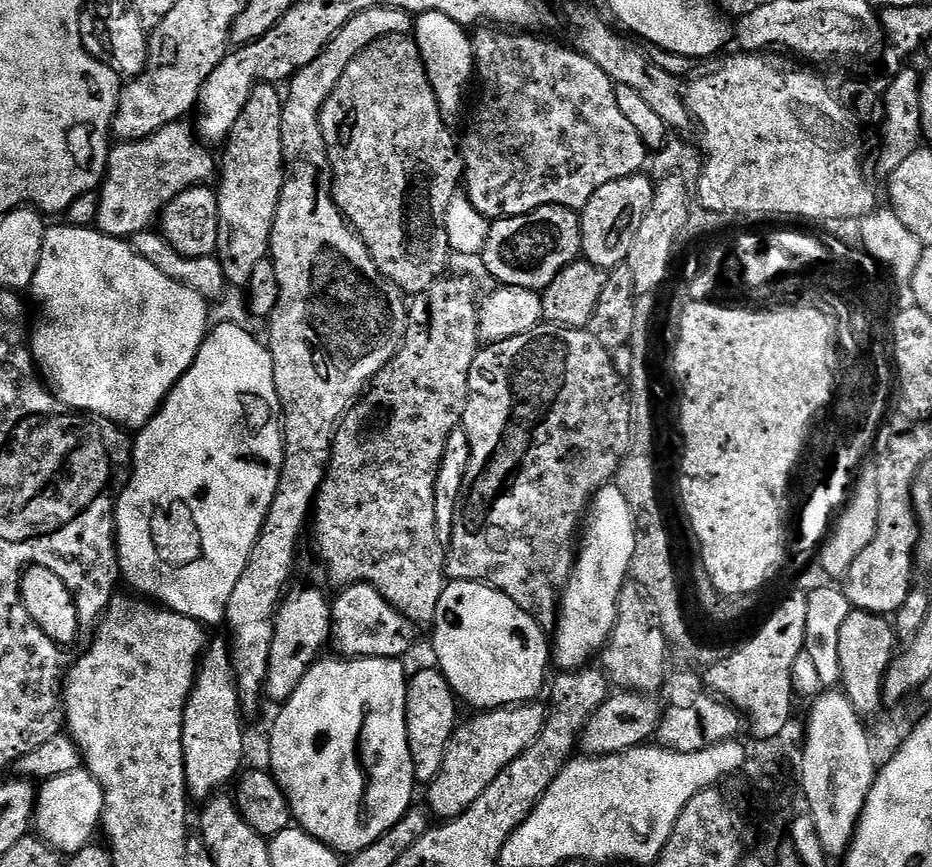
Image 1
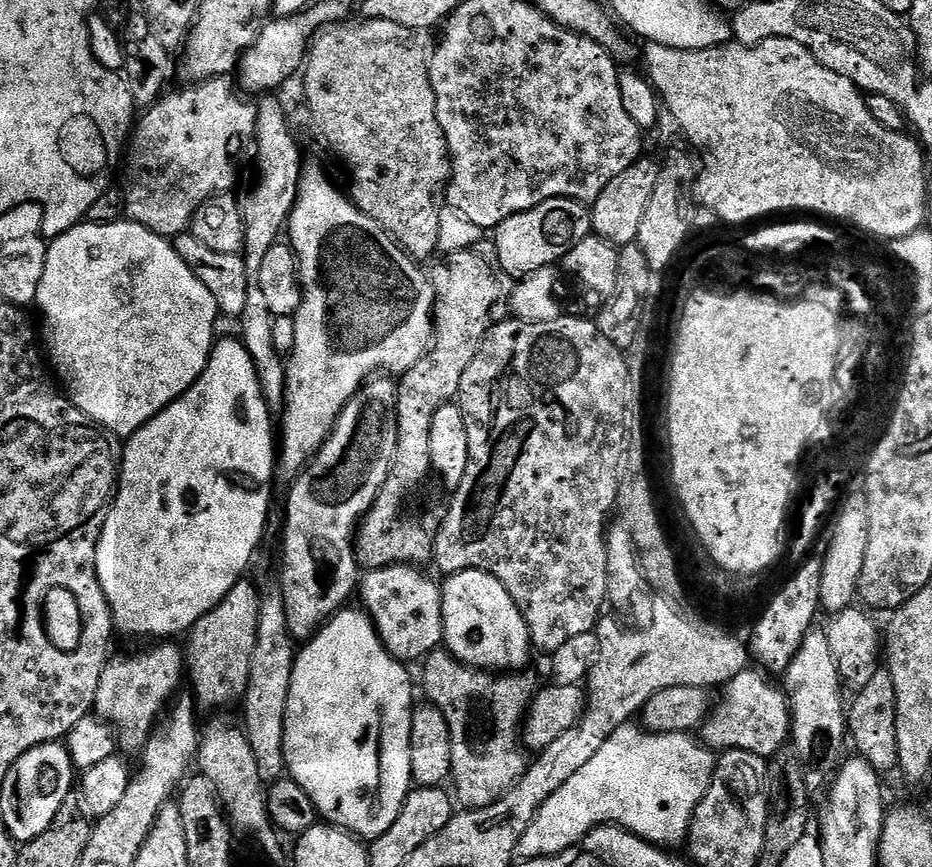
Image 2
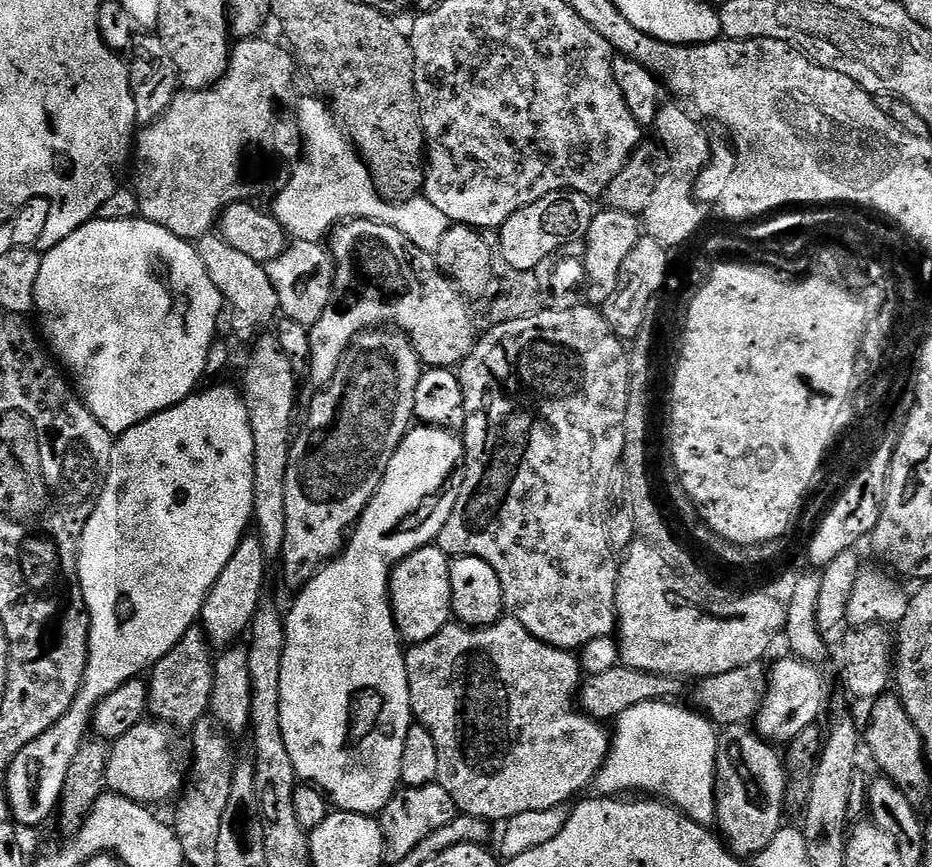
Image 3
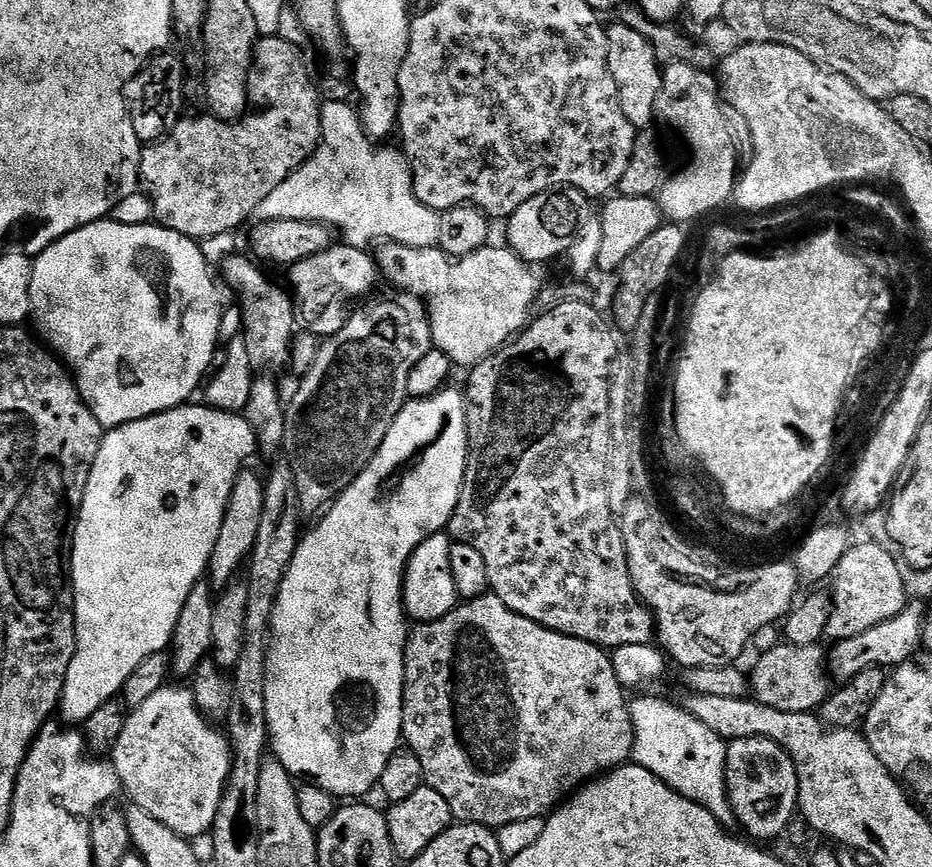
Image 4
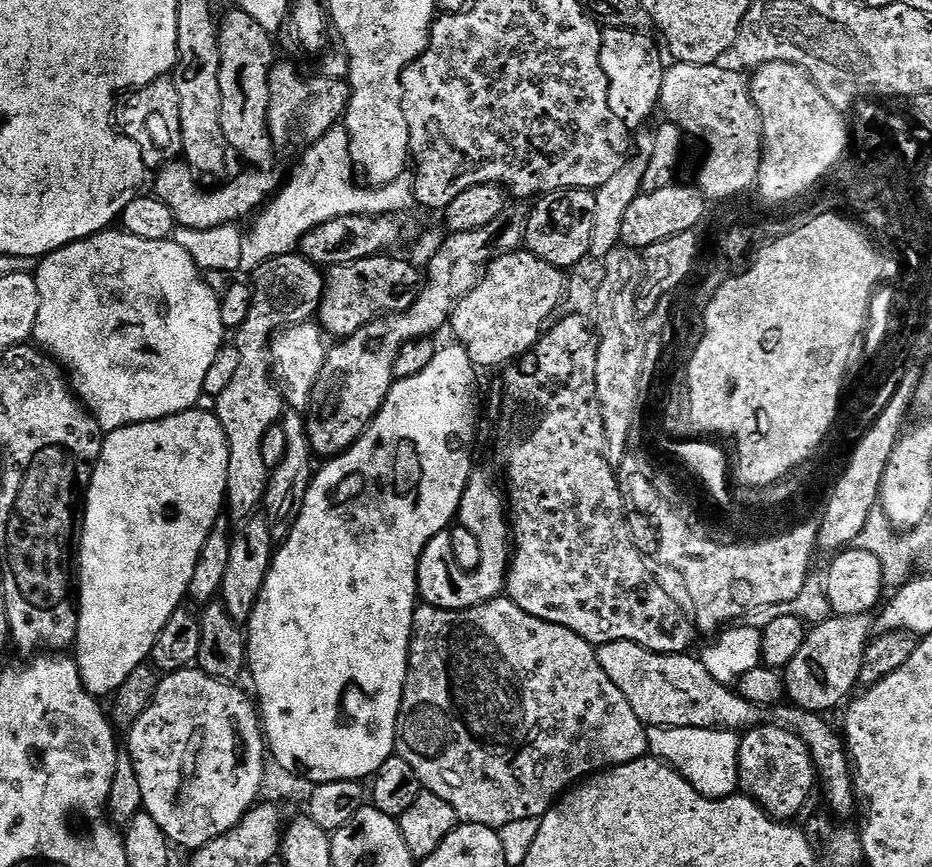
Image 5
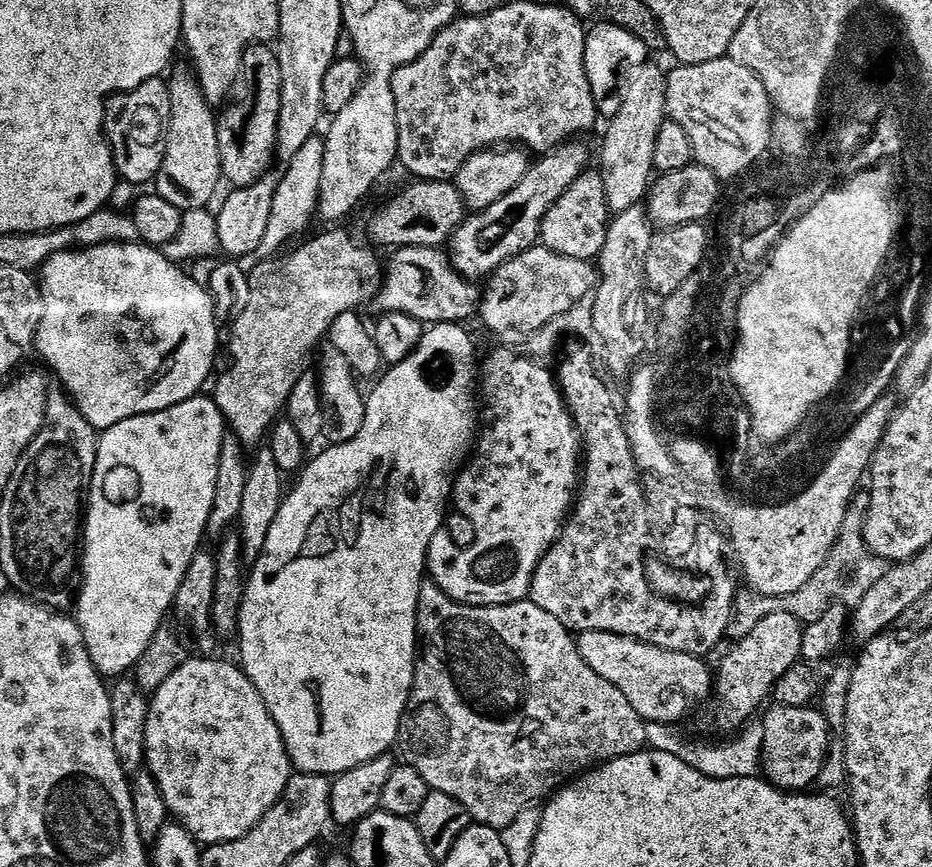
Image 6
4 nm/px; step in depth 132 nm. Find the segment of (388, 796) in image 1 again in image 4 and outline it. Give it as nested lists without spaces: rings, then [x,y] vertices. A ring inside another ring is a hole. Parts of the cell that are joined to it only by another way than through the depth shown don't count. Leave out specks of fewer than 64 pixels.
[[[445,386],[434,396],[420,399],[409,399],[404,409],[394,418],[382,446],[374,454],[374,458],[354,478],[352,485],[340,493],[320,520],[312,529],[305,531],[300,537],[300,545],[290,562],[290,570],[286,570],[286,578],[282,578],[282,586],[278,590],[278,598],[274,604],[272,615],[272,634],[268,638],[266,654],[266,722],[270,737],[270,752],[297,781],[307,782],[326,790],[330,795],[343,798],[364,798],[371,788],[380,783],[382,774],[390,762],[390,758],[401,747],[404,727],[404,647],[410,631],[409,621],[404,610],[404,568],[414,554],[416,547],[428,536],[443,532],[452,519],[458,506],[458,498],[462,490],[464,475],[468,469],[468,410],[466,396],[452,386]]]

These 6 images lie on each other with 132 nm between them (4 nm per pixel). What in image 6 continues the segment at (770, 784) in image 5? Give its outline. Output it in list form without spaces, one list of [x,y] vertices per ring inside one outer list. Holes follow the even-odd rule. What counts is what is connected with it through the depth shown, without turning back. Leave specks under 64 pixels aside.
[[[776,704],[763,713],[762,721],[764,723],[764,737],[760,751],[760,766],[763,779],[782,792],[800,794],[811,789],[817,783],[819,772],[823,770],[824,761],[827,759],[829,752],[830,731],[823,713],[812,706],[795,708],[794,706]]]

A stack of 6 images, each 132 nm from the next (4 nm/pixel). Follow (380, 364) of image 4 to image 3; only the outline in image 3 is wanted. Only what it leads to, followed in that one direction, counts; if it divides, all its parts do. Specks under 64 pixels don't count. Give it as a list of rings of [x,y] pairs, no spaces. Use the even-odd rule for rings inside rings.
[[[369,330],[352,339],[352,345],[344,351],[344,357],[338,362],[338,370],[334,370],[334,376],[330,378],[330,382],[317,391],[320,393],[313,398],[304,425],[301,428],[299,425],[298,431],[295,433],[290,450],[290,466],[286,466],[286,542],[282,561],[284,560],[284,580],[292,587],[292,590],[299,590],[305,584],[309,584],[325,564],[343,552],[353,527],[359,522],[360,515],[366,510],[370,498],[374,498],[374,494],[386,474],[386,466],[390,466],[390,458],[394,458],[398,446],[404,441],[405,434],[409,428],[413,427],[414,396],[421,373],[420,355],[412,347],[411,339],[405,333],[399,330]]]

